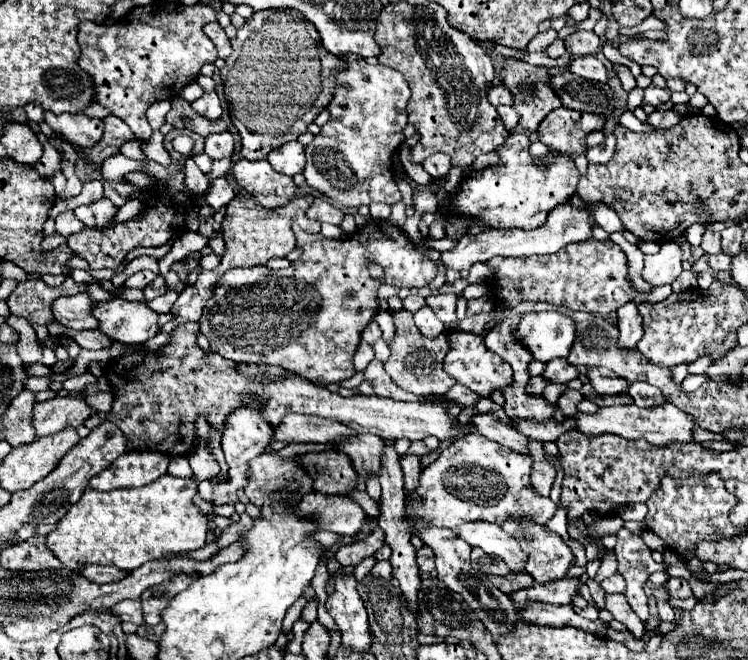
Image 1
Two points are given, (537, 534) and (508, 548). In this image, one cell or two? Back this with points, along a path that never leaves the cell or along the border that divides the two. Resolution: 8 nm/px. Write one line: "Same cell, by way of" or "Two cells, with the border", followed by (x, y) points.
Two cells, with the border (502, 526), (502, 529), (508, 535), (514, 537), (521, 544), (521, 548), (529, 555), (529, 562), (527, 562), (526, 567), (528, 574)

